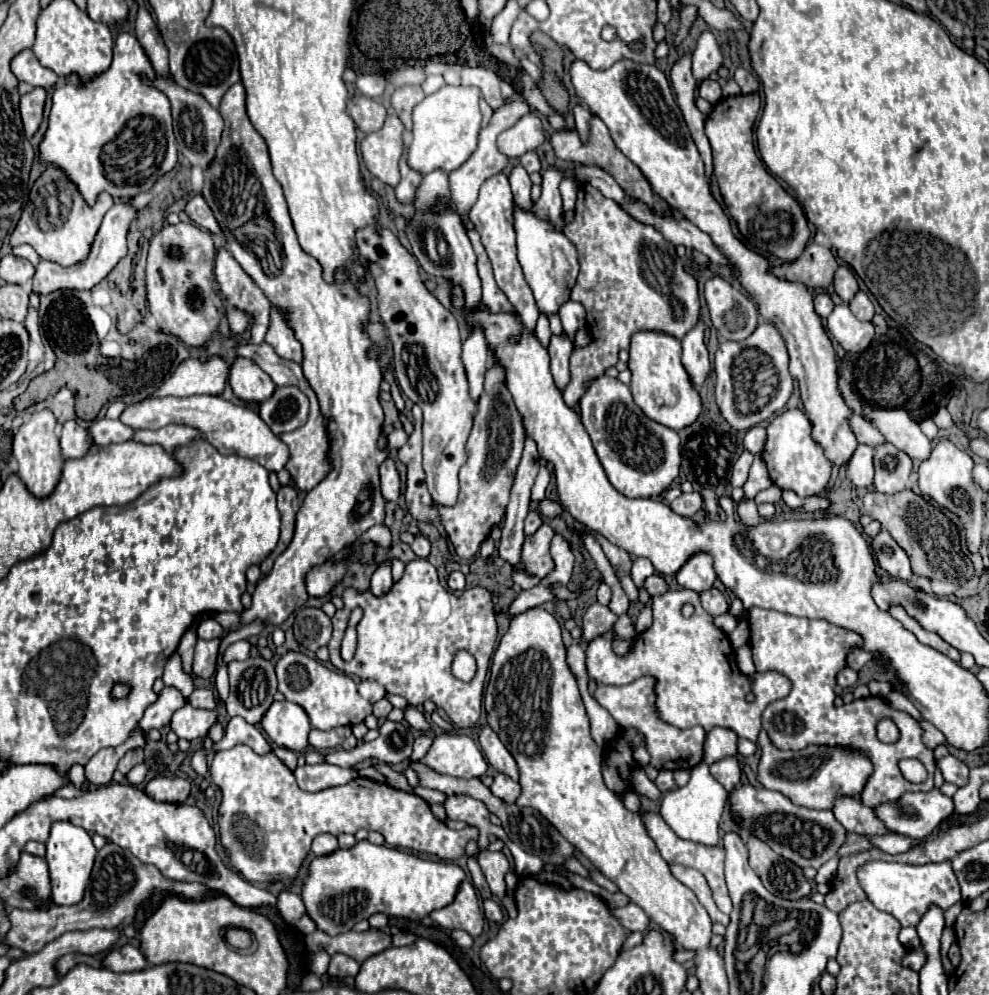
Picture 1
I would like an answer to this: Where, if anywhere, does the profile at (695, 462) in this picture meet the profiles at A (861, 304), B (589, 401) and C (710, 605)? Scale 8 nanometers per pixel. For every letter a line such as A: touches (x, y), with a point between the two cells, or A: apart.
A: apart
B: touches (680, 450)
C: apart

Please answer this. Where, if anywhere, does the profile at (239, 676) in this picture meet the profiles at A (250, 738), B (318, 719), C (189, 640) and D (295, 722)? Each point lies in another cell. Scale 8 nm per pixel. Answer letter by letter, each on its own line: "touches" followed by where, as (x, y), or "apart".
A: touches (244, 719)
B: touches (276, 677)
C: apart
D: touches (266, 712)

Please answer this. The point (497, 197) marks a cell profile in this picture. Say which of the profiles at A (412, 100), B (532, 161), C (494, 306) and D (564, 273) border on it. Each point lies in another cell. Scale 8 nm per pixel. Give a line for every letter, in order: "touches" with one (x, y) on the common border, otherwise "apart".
A: apart
B: apart
C: touches (493, 271)
D: touches (520, 263)

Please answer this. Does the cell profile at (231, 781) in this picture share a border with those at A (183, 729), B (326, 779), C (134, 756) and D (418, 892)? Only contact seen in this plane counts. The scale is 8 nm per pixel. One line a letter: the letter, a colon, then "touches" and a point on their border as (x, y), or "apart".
A: apart
B: touches (320, 790)
C: apart
D: touches (419, 853)

